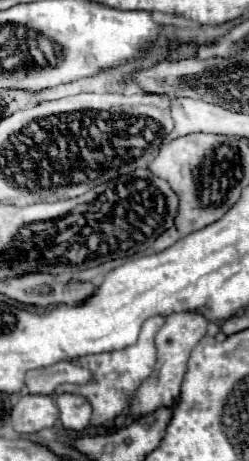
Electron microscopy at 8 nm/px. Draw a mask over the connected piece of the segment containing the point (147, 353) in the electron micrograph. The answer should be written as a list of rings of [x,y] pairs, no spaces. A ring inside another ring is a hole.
[[[151,317],[143,323],[139,341],[127,349],[121,349],[117,353],[105,353],[105,355],[91,355],[91,357],[79,357],[71,359],[75,365],[85,365],[91,371],[91,381],[87,385],[59,385],[57,395],[61,393],[77,393],[83,395],[93,405],[93,425],[103,425],[111,419],[115,419],[127,407],[129,399],[135,395],[137,387],[153,373],[157,363],[157,349],[155,349],[155,333],[163,327],[165,317]]]

